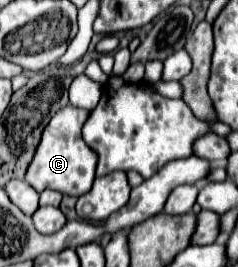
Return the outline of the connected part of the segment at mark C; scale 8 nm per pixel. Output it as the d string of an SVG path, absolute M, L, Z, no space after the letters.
M65 106L51 118L37 146L37 154L25 174L25 180L37 192L51 188L51 190L57 190L69 196L83 196L91 190L93 180L95 180L97 154L85 144L81 136L81 128L87 118L89 118L89 110L83 110L77 106Z

